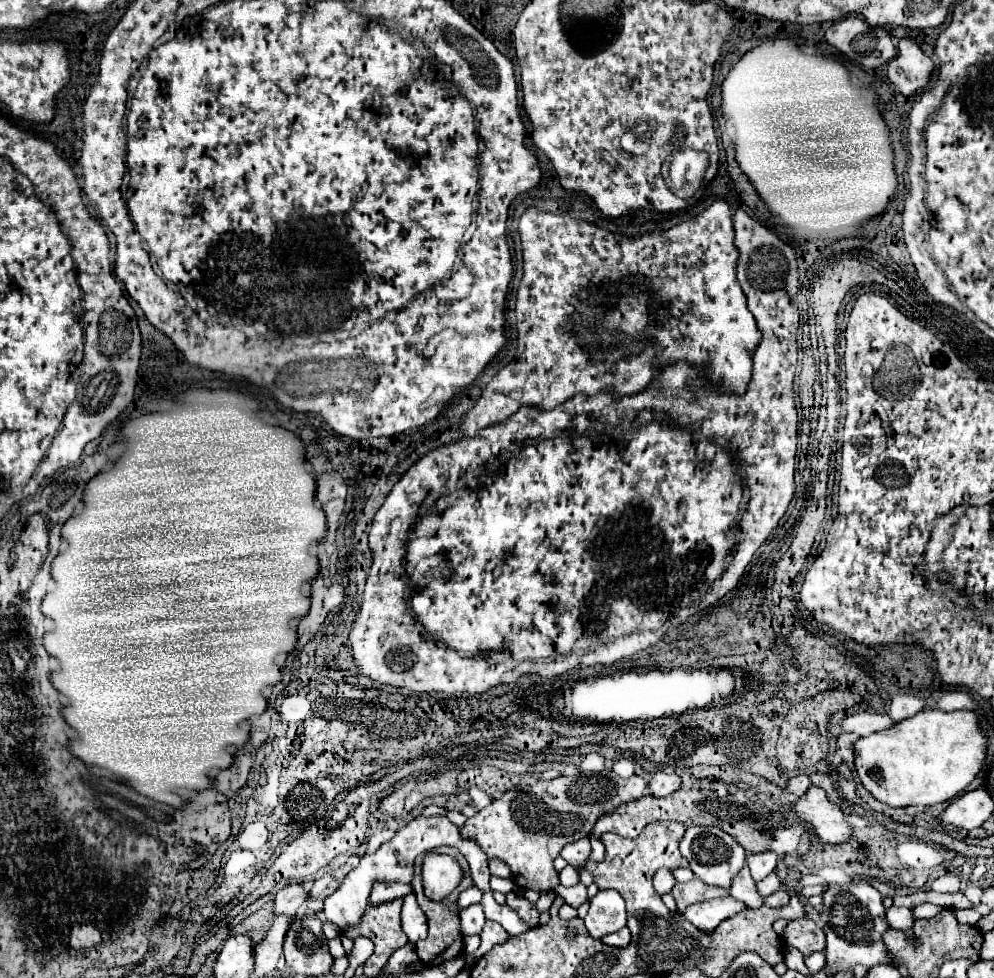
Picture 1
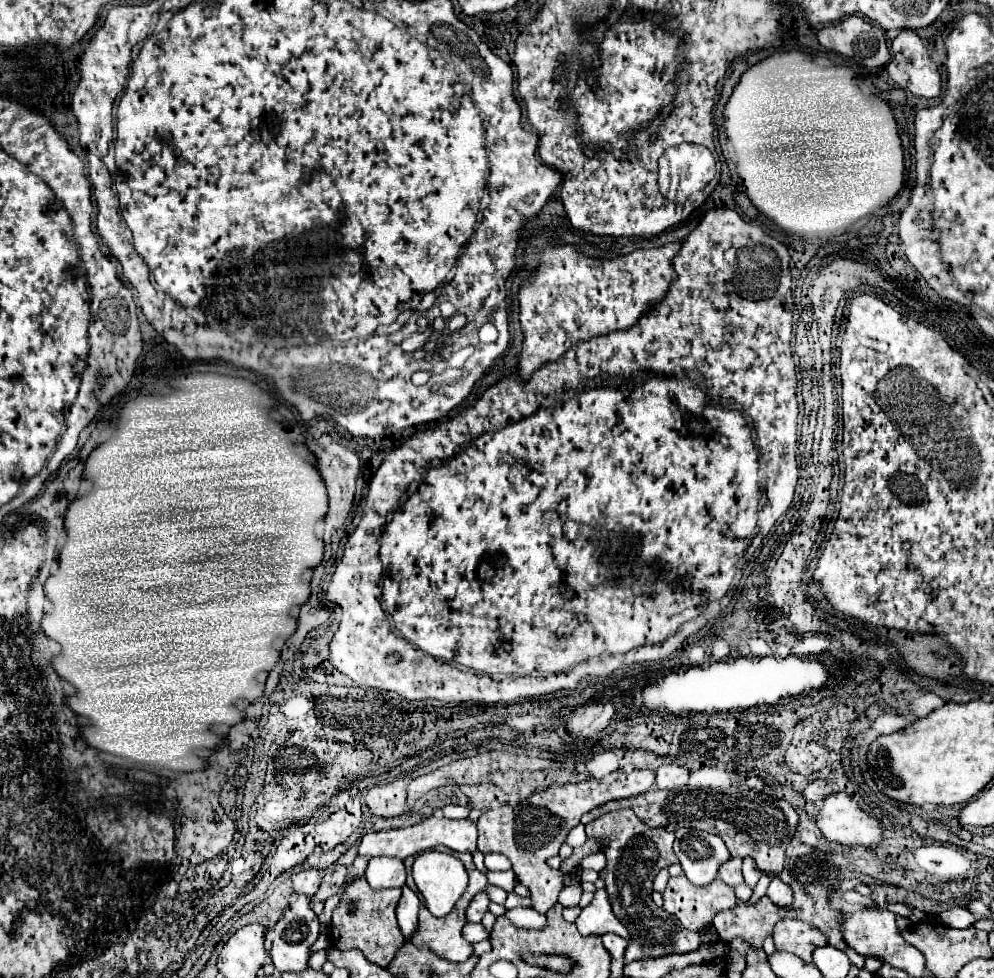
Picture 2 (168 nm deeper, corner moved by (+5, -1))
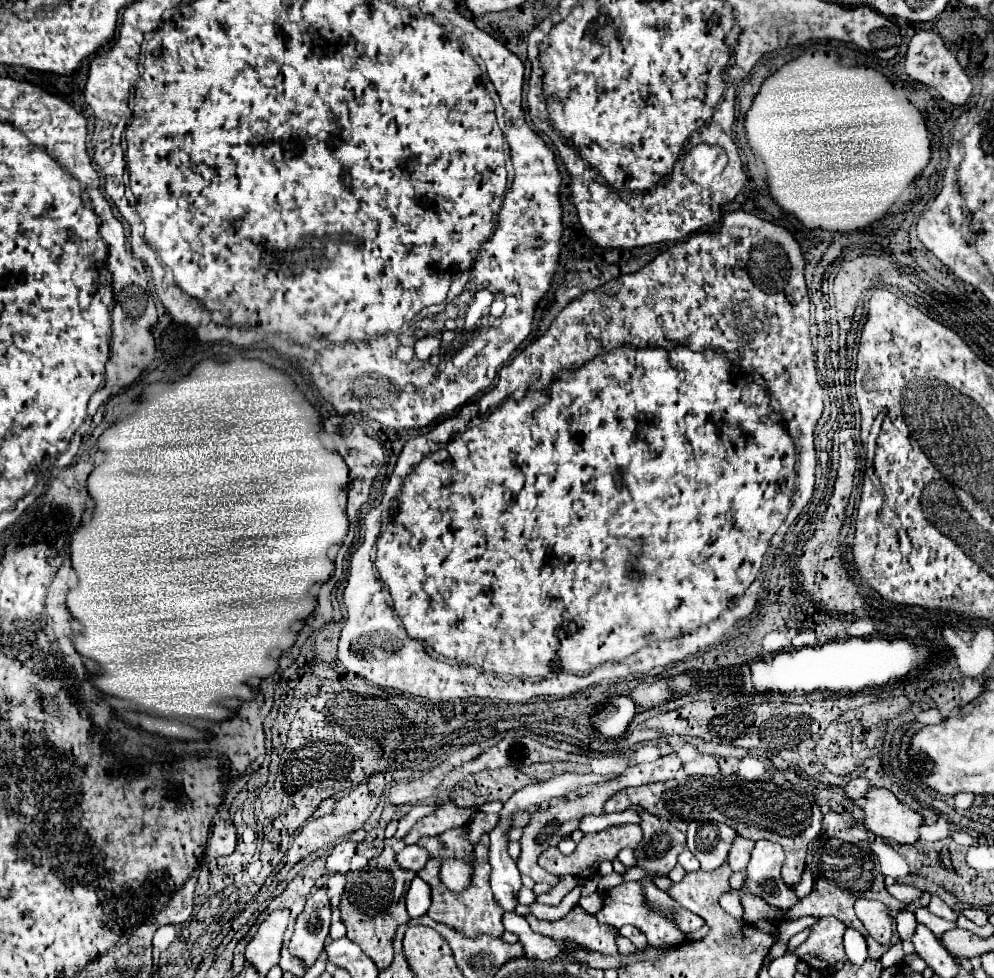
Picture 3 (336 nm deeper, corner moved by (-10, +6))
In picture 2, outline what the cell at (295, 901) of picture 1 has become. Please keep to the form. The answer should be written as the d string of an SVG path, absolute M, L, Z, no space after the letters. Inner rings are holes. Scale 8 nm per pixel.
M307 869L307 871L301 871L301 873L293 875L291 883L293 883L293 893L313 897L319 883L321 883L321 873L317 869Z

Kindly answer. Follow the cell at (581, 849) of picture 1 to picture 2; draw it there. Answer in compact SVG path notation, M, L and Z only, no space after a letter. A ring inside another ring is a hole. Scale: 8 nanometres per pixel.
M583 825L573 827L573 831L569 831L569 835L565 839L565 843L571 845L571 847L581 847L585 841L587 841L587 835L585 835L585 827Z

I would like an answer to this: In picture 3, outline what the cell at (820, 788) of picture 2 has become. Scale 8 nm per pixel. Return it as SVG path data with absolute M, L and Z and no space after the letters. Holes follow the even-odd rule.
M856 778L856 780L852 780L852 782L848 782L848 784L844 786L846 794L848 794L852 800L864 798L870 788L872 788L872 786L870 786L870 782L868 782L866 778Z

